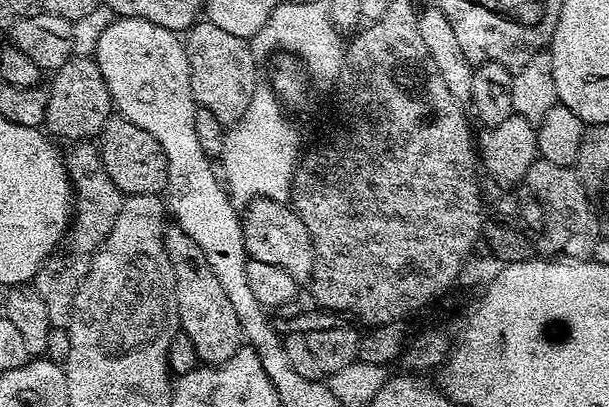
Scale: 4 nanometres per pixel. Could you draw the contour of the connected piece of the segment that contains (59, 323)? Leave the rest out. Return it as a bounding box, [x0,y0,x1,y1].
[32,141,124,328]

